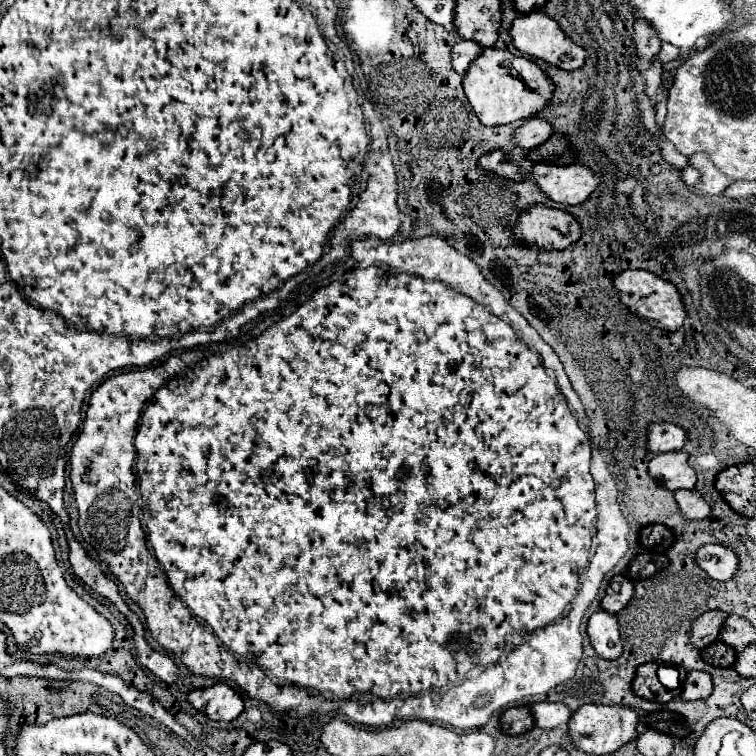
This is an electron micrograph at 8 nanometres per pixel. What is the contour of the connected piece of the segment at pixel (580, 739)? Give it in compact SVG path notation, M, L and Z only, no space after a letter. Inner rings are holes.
M589 703L589 705L583 705L577 713L573 713L573 717L569 721L569 735L571 735L573 743L585 753L611 755L625 743L635 741L639 737L639 731L637 731L639 721L641 721L641 715L635 707Z

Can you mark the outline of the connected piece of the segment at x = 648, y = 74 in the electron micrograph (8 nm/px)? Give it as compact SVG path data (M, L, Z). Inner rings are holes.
M659 57L653 59L653 65L645 71L645 81L647 81L647 87L645 87L645 93L651 101L655 101L657 97L657 89L661 85L661 73L663 73L663 67L661 67L661 61Z

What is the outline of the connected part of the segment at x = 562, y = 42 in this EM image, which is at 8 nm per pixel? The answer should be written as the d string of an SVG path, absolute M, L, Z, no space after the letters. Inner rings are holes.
M535 11L535 13L527 13L527 15L519 15L515 21L513 21L513 27L511 27L511 37L513 37L513 43L515 47L525 53L525 55L531 55L531 57L539 57L539 59L545 59L549 61L551 65L557 65L561 69L581 69L589 57L589 51L579 47L563 29L561 25L549 17L547 13L543 11Z

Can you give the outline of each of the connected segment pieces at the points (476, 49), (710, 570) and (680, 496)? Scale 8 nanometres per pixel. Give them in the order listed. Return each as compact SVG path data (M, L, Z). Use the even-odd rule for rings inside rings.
M461 39L457 45L453 45L453 69L459 75L465 75L467 69L471 67L471 63L481 55L483 47L477 41L465 41Z
M703 545L697 555L697 565L705 569L711 579L729 581L739 571L739 557L725 545Z
M679 489L679 491L675 491L675 499L677 499L683 515L689 519L705 519L711 513L711 505L695 489Z

